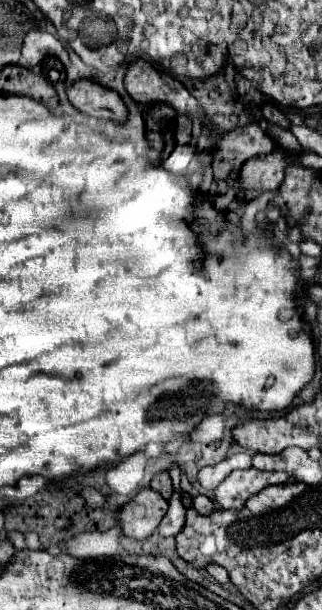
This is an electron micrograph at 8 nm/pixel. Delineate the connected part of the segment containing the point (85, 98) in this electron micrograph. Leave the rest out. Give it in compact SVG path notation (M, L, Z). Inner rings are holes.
M78 79L70 83L66 87L66 93L70 103L86 115L112 117L116 121L124 121L128 115L128 109L116 91L106 89L90 79Z

